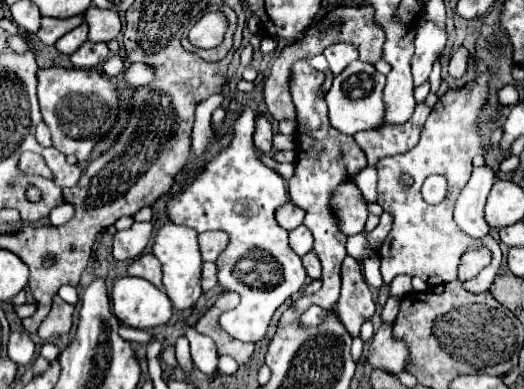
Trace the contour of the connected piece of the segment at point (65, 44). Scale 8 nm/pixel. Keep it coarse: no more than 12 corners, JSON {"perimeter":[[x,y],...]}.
{"perimeter":[[86,23],[78,25],[56,43],[64,55],[72,55],[88,39]]}

